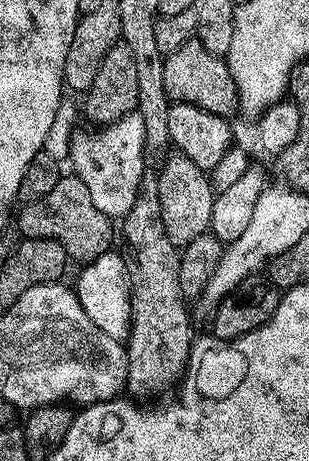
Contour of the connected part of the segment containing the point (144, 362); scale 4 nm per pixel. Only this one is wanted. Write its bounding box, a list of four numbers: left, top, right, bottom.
[123,179,194,401]

